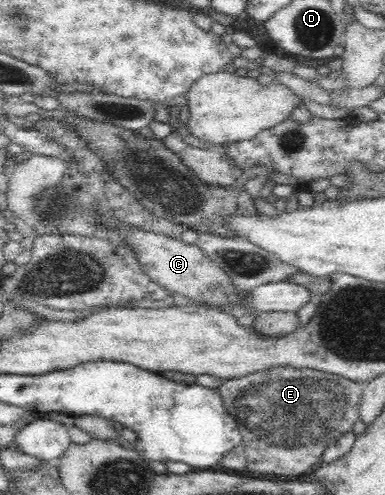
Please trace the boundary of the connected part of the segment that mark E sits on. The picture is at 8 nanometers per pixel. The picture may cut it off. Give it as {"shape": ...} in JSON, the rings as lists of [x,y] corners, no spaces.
{"shape":[[[269,368],[240,378],[220,379],[216,387],[224,406],[236,418],[247,454],[245,472],[250,476],[296,478],[310,474],[320,464],[324,449],[350,431],[359,419],[359,402],[364,384],[314,369]]]}

